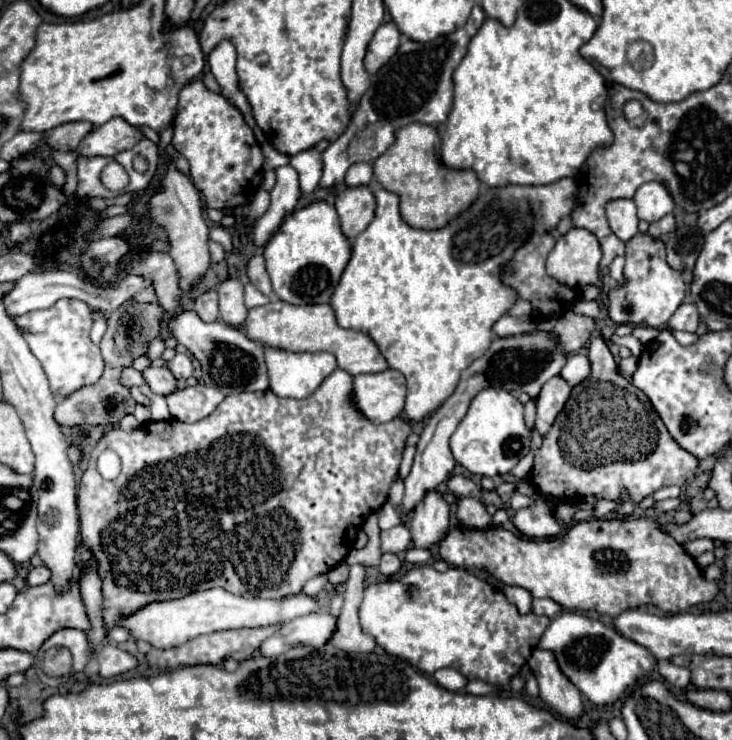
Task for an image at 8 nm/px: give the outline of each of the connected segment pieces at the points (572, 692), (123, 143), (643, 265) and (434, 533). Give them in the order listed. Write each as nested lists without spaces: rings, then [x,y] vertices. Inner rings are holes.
[[[534,649],[532,657],[528,659],[528,665],[532,667],[532,673],[538,679],[540,697],[554,711],[558,711],[566,719],[576,719],[578,715],[582,715],[580,691],[560,671],[560,667],[558,667],[556,657],[554,657],[552,651]]]
[[[114,117],[108,123],[96,127],[90,131],[82,143],[78,145],[80,155],[116,155],[120,151],[126,151],[134,147],[140,139],[144,139],[142,131],[128,121]]]
[[[644,233],[636,235],[634,239],[630,239],[626,243],[626,265],[624,265],[624,277],[628,279],[626,285],[622,285],[620,289],[610,291],[608,299],[608,311],[610,311],[610,319],[614,323],[630,323],[630,325],[648,325],[654,329],[660,329],[668,323],[668,319],[672,317],[672,313],[682,305],[684,295],[686,295],[686,283],[682,281],[680,271],[674,271],[668,263],[666,263],[666,251],[664,251],[664,243],[656,241]]]
[[[436,489],[428,491],[410,517],[412,543],[422,549],[432,547],[446,535],[448,519],[450,519],[450,505],[442,497],[442,493]]]

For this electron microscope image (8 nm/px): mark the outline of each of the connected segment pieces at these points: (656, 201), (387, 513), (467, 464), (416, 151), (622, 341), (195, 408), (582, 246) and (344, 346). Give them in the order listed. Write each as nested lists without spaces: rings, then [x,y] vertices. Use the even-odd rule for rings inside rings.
[[[644,183],[632,197],[638,207],[638,217],[652,223],[674,211],[674,201],[662,183]]]
[[[382,505],[378,513],[378,523],[380,523],[380,529],[390,529],[400,523],[400,517],[392,505]]]
[[[482,389],[470,403],[466,417],[450,437],[454,459],[474,475],[504,475],[530,451],[530,429],[524,425],[524,405],[504,389]]]
[[[410,123],[396,131],[394,145],[374,163],[374,179],[386,191],[396,193],[400,197],[402,219],[418,229],[446,227],[478,199],[480,191],[480,181],[474,171],[446,169],[442,161],[438,161],[438,143],[438,131],[432,125]]]
[[[614,335],[614,337],[612,337],[612,341],[619,346],[627,347],[636,357],[640,357],[639,354],[644,350],[644,345],[641,344],[641,342],[633,335],[624,337]]]
[[[198,383],[194,387],[188,385],[184,389],[176,389],[166,395],[170,415],[174,419],[182,419],[188,423],[196,423],[206,415],[210,415],[222,399],[224,395],[218,389],[206,387],[204,383],[202,385]]]
[[[574,227],[556,241],[554,249],[548,255],[546,271],[548,271],[550,277],[558,279],[560,283],[570,283],[570,287],[584,289],[586,285],[594,285],[598,281],[600,259],[602,259],[602,249],[600,249],[600,243],[598,243],[596,235],[586,231],[586,229]]]
[[[270,301],[268,305],[254,307],[248,311],[248,317],[244,321],[244,333],[248,339],[258,341],[266,347],[274,349],[284,349],[284,351],[308,351],[308,353],[318,353],[318,351],[328,351],[336,357],[338,367],[348,371],[350,375],[360,375],[360,373],[378,373],[388,369],[384,357],[380,355],[378,347],[374,341],[358,331],[342,329],[336,323],[336,315],[328,303],[322,305],[290,305],[284,301]]]

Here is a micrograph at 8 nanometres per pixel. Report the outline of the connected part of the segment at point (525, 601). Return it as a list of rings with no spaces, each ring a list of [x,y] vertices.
[[[508,585],[502,591],[504,591],[506,599],[512,605],[516,605],[520,615],[528,615],[532,611],[532,595],[530,595],[530,591],[526,591],[524,587],[508,587]]]

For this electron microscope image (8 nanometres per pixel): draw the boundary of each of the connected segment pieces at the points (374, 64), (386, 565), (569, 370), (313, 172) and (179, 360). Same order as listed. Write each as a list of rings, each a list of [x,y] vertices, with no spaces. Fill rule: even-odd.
[[[394,21],[382,23],[368,45],[368,53],[364,57],[366,71],[370,75],[376,73],[384,63],[388,63],[388,59],[398,51],[398,47],[400,47],[400,31],[396,23]]]
[[[384,553],[384,555],[382,555],[382,559],[380,559],[378,569],[380,569],[380,573],[382,573],[382,575],[390,577],[390,575],[394,575],[394,573],[398,573],[398,571],[400,571],[400,559],[398,559],[396,555]]]
[[[572,353],[560,375],[562,375],[562,379],[566,383],[570,383],[570,387],[576,387],[578,383],[582,383],[590,375],[590,361],[588,361],[588,357],[580,355],[580,353]]]
[[[306,149],[290,157],[290,165],[298,171],[300,177],[302,195],[308,195],[318,187],[318,179],[322,175],[322,163],[318,163],[318,155],[320,153],[316,149]]]
[[[176,353],[170,361],[168,361],[168,369],[170,369],[170,373],[176,377],[176,379],[180,379],[180,377],[190,377],[192,375],[192,361],[188,359],[188,355],[184,355],[184,353]]]

